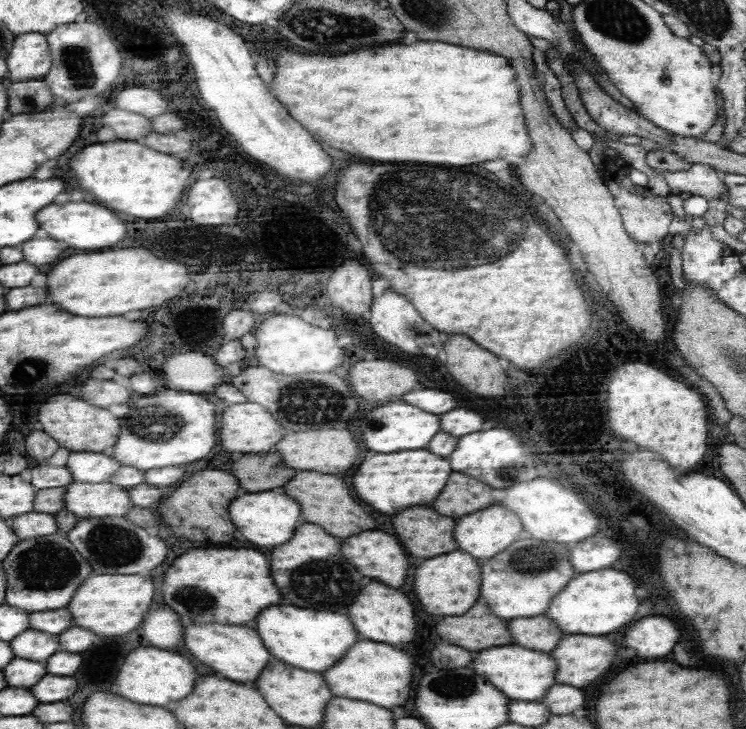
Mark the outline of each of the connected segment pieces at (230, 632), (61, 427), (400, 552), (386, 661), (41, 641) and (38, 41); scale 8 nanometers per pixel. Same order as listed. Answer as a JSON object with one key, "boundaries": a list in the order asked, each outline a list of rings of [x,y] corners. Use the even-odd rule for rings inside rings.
{"boundaries":[[[[192,624],[184,628],[184,642],[196,660],[210,666],[214,672],[226,676],[228,680],[236,680],[236,682],[256,682],[256,678],[272,658],[268,648],[262,644],[258,632],[246,626]]],[[[56,394],[46,404],[42,404],[38,418],[48,436],[52,436],[60,446],[72,452],[106,452],[114,448],[120,432],[120,420],[114,418],[108,410],[96,408],[82,398],[70,394]]],[[[382,530],[360,532],[360,536],[344,540],[344,552],[348,552],[348,560],[352,560],[364,576],[392,584],[392,588],[406,584],[410,568],[408,554],[396,536]]],[[[360,638],[355,646],[344,660],[340,660],[340,664],[336,664],[336,668],[332,668],[332,672],[324,672],[324,676],[328,676],[328,684],[336,688],[336,696],[368,701],[384,708],[406,704],[412,694],[414,658],[408,652],[380,641]]],[[[32,628],[16,635],[9,643],[16,657],[42,662],[50,659],[61,646],[59,635]]],[[[27,32],[17,36],[9,51],[8,66],[12,81],[43,79],[53,67],[47,34]]]]}

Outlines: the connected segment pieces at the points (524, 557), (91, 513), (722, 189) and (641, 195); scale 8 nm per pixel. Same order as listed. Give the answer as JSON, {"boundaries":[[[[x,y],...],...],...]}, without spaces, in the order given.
{"boundaries":[[[[537,538],[518,539],[506,551],[491,559],[480,560],[484,566],[484,600],[492,604],[504,618],[530,618],[548,610],[550,600],[566,588],[576,576],[574,566],[568,560],[570,552],[564,544]]],[[[113,482],[68,484],[66,510],[79,518],[126,517],[135,506],[129,489]]],[[[694,164],[684,172],[661,172],[670,190],[682,193],[690,192],[692,195],[704,198],[724,199],[729,196],[726,185],[722,180],[722,173],[706,166]]],[[[606,157],[603,169],[607,179],[605,183],[615,195],[615,204],[623,215],[623,224],[627,227],[627,231],[641,243],[654,244],[669,236],[668,228],[676,216],[670,208],[667,197],[653,194],[648,186],[644,187],[632,183],[629,179],[630,170],[630,164],[622,157]]]]}

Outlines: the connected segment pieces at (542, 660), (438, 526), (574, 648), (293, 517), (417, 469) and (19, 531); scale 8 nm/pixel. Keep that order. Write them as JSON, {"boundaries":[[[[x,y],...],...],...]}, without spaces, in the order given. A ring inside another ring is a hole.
{"boundaries":[[[[498,646],[498,648],[488,648],[480,652],[474,658],[474,668],[480,672],[480,676],[488,676],[496,688],[504,688],[508,696],[514,700],[527,700],[528,702],[540,701],[546,692],[556,684],[556,660],[538,650],[528,650],[522,646]]],[[[408,508],[408,512],[394,516],[392,524],[412,556],[432,558],[458,548],[454,540],[456,519],[440,516],[432,508]]],[[[565,633],[552,652],[560,660],[560,684],[576,688],[596,682],[616,658],[616,644],[604,636]]],[[[258,492],[244,494],[236,504],[232,504],[232,516],[236,516],[236,524],[240,524],[240,532],[248,542],[256,542],[258,546],[280,546],[292,539],[292,534],[302,524],[302,512],[294,498],[280,492]]],[[[428,449],[374,454],[370,458],[364,458],[360,468],[352,476],[352,488],[356,488],[356,492],[360,492],[360,498],[366,504],[372,504],[372,508],[376,508],[378,512],[398,514],[408,506],[430,506],[439,498],[453,471],[452,464],[446,458],[432,454]]],[[[30,512],[28,516],[14,516],[11,527],[20,540],[59,534],[61,530],[60,524],[56,524],[56,518],[52,514],[40,512]]]]}

